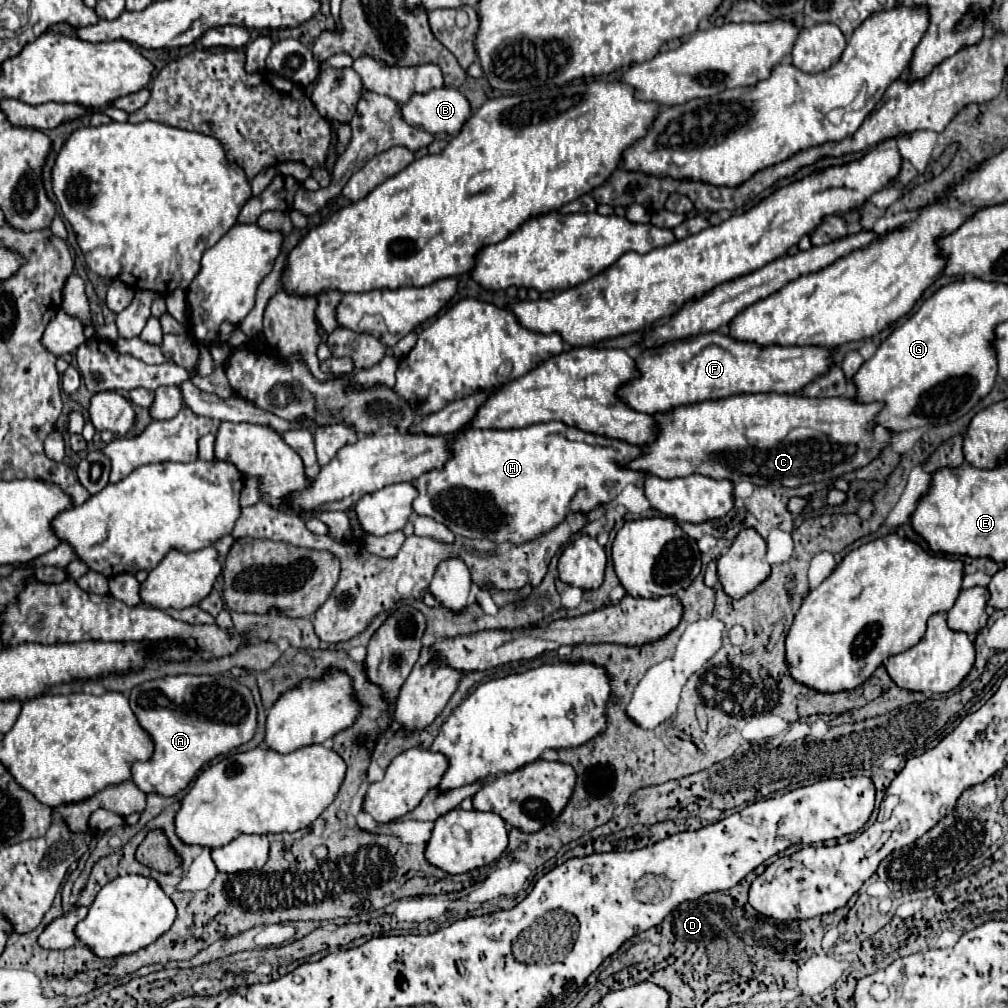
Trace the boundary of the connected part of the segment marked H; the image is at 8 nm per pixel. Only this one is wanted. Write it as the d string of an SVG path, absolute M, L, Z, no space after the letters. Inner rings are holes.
M561 421L537 423L523 429L469 429L459 433L451 445L453 459L445 469L421 475L413 485L419 497L413 501L413 509L419 515L427 515L447 525L459 537L491 539L497 543L523 545L553 531L565 521L569 513L589 513L597 507L609 505L625 485L643 485L647 473L627 467L633 459L641 457L643 447L631 445L621 439L609 439L603 435L587 433L577 427L569 427Z

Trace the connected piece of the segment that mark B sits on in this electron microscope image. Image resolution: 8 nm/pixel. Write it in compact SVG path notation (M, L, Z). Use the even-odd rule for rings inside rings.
M449 87L433 89L425 95L413 95L409 103L401 105L403 119L427 133L457 135L471 115L469 101Z

